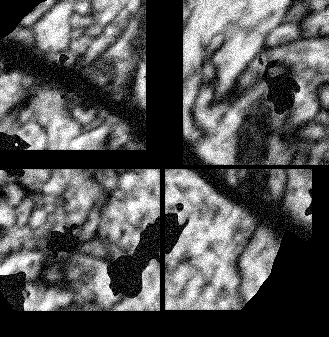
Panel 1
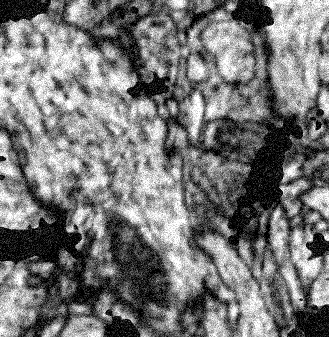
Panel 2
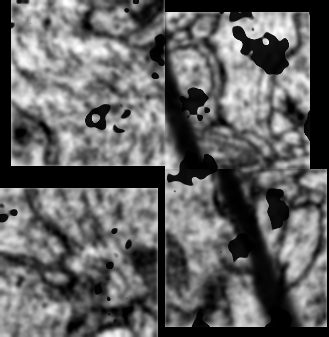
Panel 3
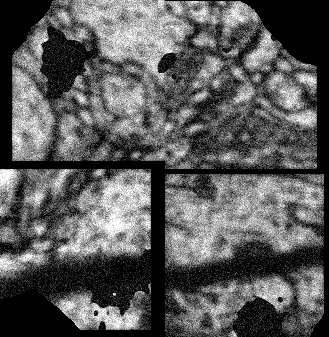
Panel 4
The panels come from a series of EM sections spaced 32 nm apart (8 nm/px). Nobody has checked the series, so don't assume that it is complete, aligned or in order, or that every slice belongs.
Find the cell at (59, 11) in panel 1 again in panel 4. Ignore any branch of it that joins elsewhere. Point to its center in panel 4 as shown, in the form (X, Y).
(264, 52)

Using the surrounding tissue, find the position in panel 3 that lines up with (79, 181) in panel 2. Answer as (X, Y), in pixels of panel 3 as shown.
(85, 197)

